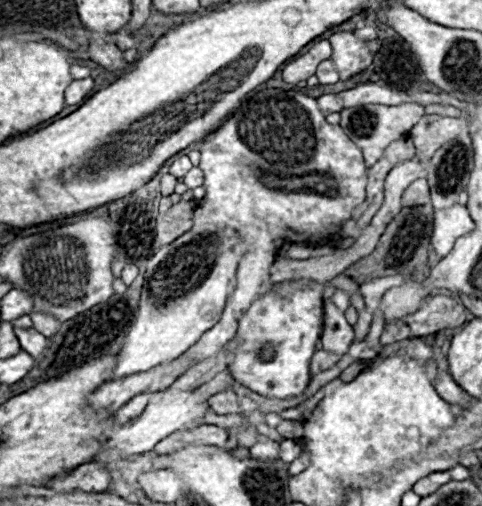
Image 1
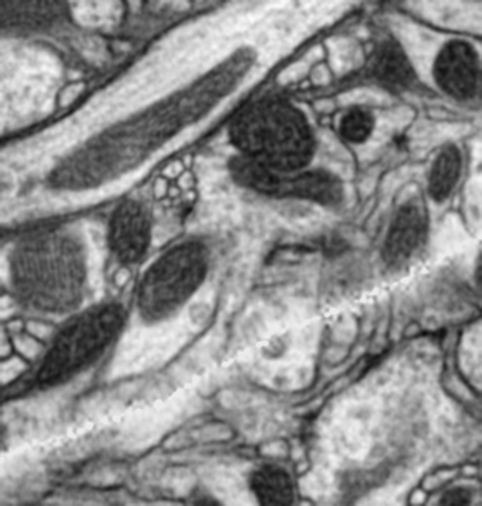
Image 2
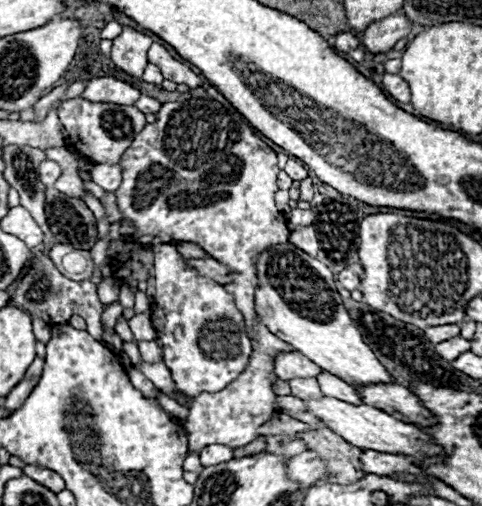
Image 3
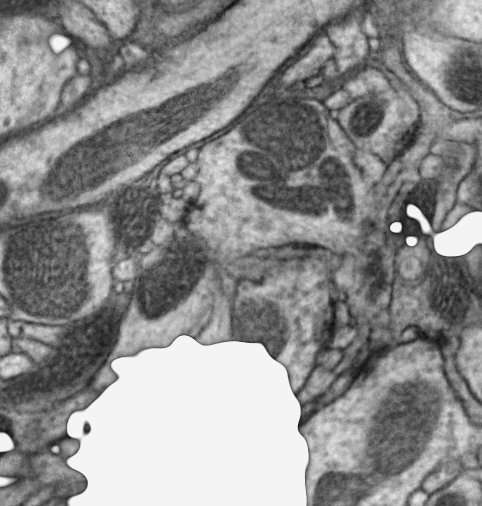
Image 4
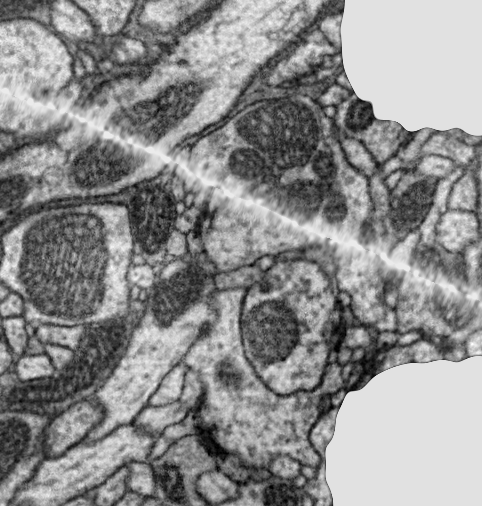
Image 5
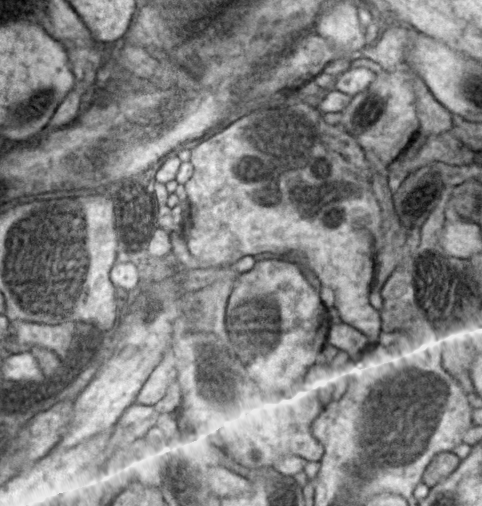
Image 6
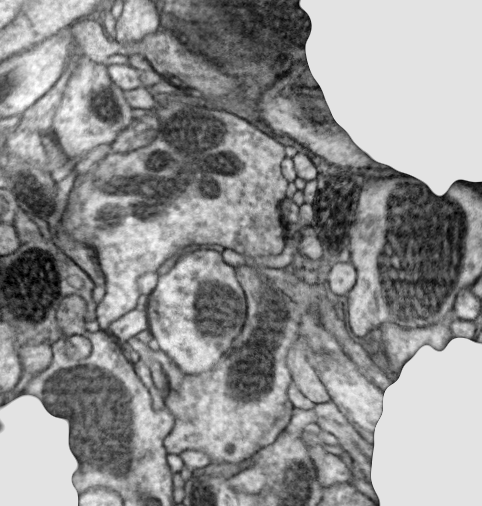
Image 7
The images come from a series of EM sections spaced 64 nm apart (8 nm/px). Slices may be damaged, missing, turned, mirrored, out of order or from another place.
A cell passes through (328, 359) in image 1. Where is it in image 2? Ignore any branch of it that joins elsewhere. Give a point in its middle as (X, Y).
(332, 355)

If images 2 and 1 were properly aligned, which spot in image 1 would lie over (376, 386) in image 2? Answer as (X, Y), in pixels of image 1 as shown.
(369, 389)

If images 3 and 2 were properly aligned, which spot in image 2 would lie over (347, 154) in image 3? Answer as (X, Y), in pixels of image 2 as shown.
(120, 155)

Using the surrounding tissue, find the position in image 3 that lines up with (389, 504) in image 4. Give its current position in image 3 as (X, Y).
(91, 501)

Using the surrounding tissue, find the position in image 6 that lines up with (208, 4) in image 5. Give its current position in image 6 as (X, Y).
(207, 10)

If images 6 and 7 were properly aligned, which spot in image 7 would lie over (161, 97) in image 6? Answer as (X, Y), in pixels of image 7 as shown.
(314, 95)

